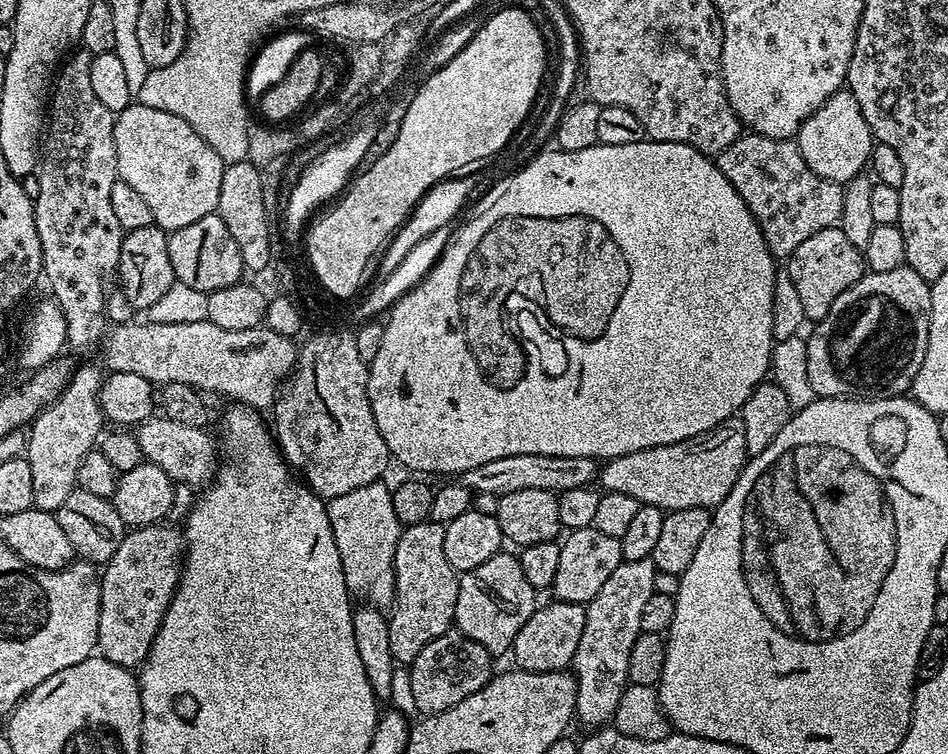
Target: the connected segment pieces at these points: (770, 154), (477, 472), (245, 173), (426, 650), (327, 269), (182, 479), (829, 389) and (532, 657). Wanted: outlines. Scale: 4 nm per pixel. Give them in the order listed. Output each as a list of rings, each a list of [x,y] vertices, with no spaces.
[[[742,134],[714,159],[718,170],[726,174],[730,186],[738,190],[750,214],[754,214],[773,257],[787,258],[810,238],[810,234],[839,225],[843,187],[814,174],[814,170],[806,166],[806,158],[802,158],[795,139]]]
[[[510,454],[510,458],[494,458],[483,466],[462,473],[462,482],[473,494],[497,498],[521,489],[541,489],[554,493],[589,486],[597,479],[598,460],[595,456],[555,456],[554,454]]]
[[[239,160],[225,167],[222,174],[222,190],[218,194],[220,207],[218,214],[222,222],[226,222],[226,230],[238,245],[238,254],[242,254],[242,262],[249,273],[255,274],[271,260],[271,242],[268,232],[268,211],[263,206],[259,167],[251,161]]]
[[[450,630],[434,642],[422,646],[422,654],[414,658],[408,668],[410,686],[414,689],[414,706],[421,717],[433,716],[442,710],[450,710],[450,706],[458,706],[462,698],[470,698],[494,675],[494,658],[485,648],[478,646],[466,634]]]
[[[517,7],[506,8],[489,15],[466,47],[446,66],[431,73],[424,85],[417,87],[410,103],[406,126],[401,130],[400,140],[393,146],[392,152],[384,160],[379,160],[376,169],[368,176],[353,179],[336,202],[336,212],[327,216],[328,221],[320,227],[312,224],[307,233],[306,241],[313,249],[312,260],[318,266],[320,280],[325,280],[328,288],[355,293],[358,288],[356,284],[364,280],[364,271],[372,255],[374,260],[435,184],[455,177],[463,168],[479,160],[490,159],[495,152],[507,146],[508,139],[527,118],[540,92],[540,83],[544,80],[544,44],[546,36],[536,24],[533,13]]]
[[[153,414],[134,428],[136,441],[138,446],[142,446],[145,461],[166,470],[172,481],[189,486],[207,485],[217,471],[218,444],[208,434],[205,429],[186,426],[181,420],[171,419],[164,414]]]
[[[907,266],[881,272],[865,271],[864,276],[854,286],[850,286],[838,298],[834,298],[834,306],[830,306],[830,314],[826,318],[815,321],[812,333],[807,333],[808,349],[806,350],[806,374],[810,374],[810,386],[814,386],[817,397],[847,396],[849,398],[871,398],[874,396],[903,396],[911,389],[914,378],[926,358],[928,331],[930,330],[930,306],[932,305],[932,286],[919,274]]]
[[[553,599],[552,604],[537,607],[530,618],[526,618],[526,626],[518,630],[510,649],[510,656],[516,659],[515,667],[522,672],[562,672],[571,665],[574,654],[578,650],[578,642],[582,642],[582,630],[586,630],[585,605]]]

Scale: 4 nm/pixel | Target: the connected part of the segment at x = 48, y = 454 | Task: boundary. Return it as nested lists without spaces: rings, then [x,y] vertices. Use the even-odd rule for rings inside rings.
[[[84,364],[77,372],[75,369],[69,375],[68,384],[60,397],[36,415],[27,433],[26,459],[30,462],[34,485],[32,502],[44,512],[55,514],[72,497],[78,487],[78,466],[82,464],[82,458],[86,458],[86,454],[97,447],[105,427],[104,412],[100,408],[102,372],[97,368],[92,364]]]

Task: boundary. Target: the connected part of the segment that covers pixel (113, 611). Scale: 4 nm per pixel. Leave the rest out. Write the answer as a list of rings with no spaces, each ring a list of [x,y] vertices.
[[[150,524],[125,533],[118,550],[111,556],[100,574],[97,651],[108,661],[129,670],[139,667],[147,659],[162,618],[180,581],[184,553],[183,535],[177,529],[175,531],[166,525]]]

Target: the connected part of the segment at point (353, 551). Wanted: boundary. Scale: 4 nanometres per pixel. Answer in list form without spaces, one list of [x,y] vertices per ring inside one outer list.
[[[384,482],[358,486],[358,490],[350,490],[350,494],[342,494],[328,504],[328,517],[349,593],[372,606],[391,605],[396,599],[394,554],[402,531],[398,514],[394,514],[392,488]]]

